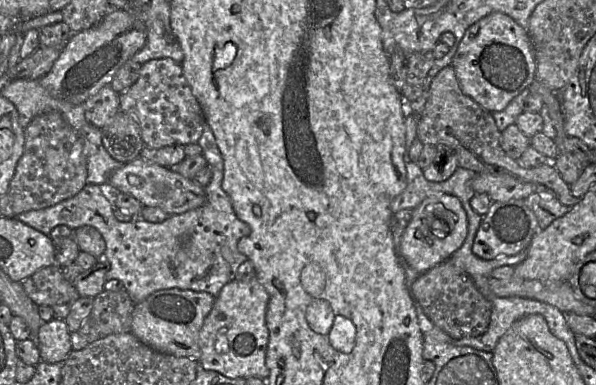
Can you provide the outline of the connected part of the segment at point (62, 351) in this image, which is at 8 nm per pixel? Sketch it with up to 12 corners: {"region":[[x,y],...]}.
{"region":[[65,320],[43,322],[36,334],[41,361],[61,362],[73,350]]}

